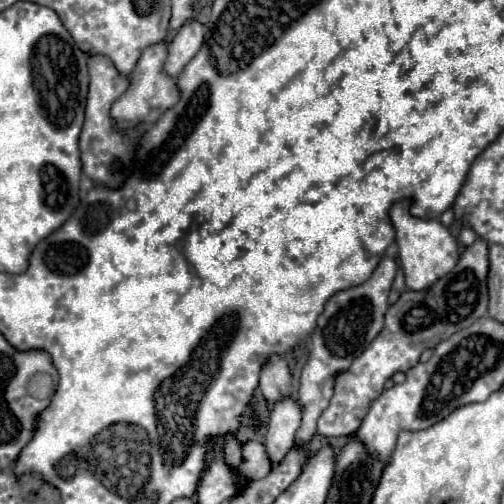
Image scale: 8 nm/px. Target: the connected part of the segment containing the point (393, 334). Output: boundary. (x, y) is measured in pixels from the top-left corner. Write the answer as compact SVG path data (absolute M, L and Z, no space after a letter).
M477 238L463 250L453 272L441 276L431 288L425 288L423 292L405 290L401 294L397 304L387 310L381 334L363 350L359 358L353 360L347 372L337 376L335 394L317 420L317 432L321 436L353 436L359 430L359 424L367 414L371 400L379 398L385 382L395 372L407 372L419 362L423 348L435 348L441 340L487 316L487 248L489 242Z

